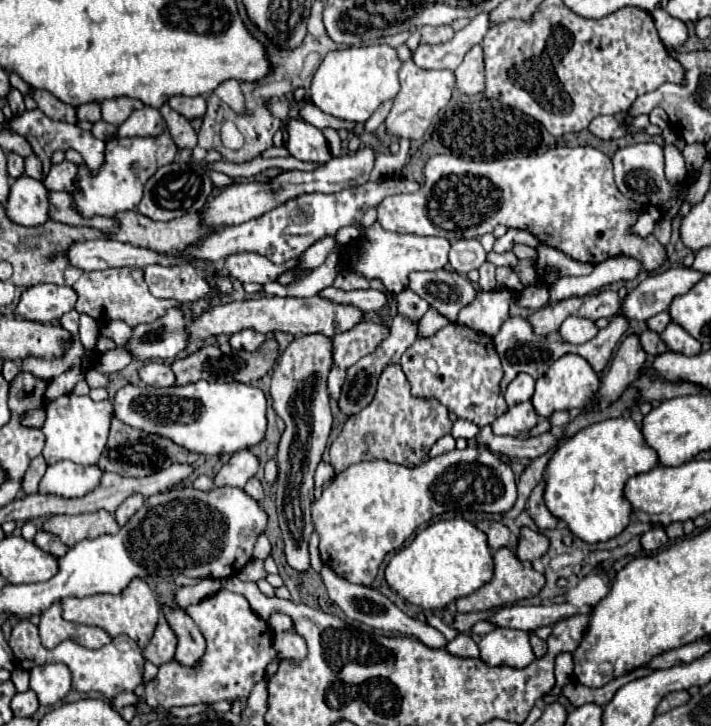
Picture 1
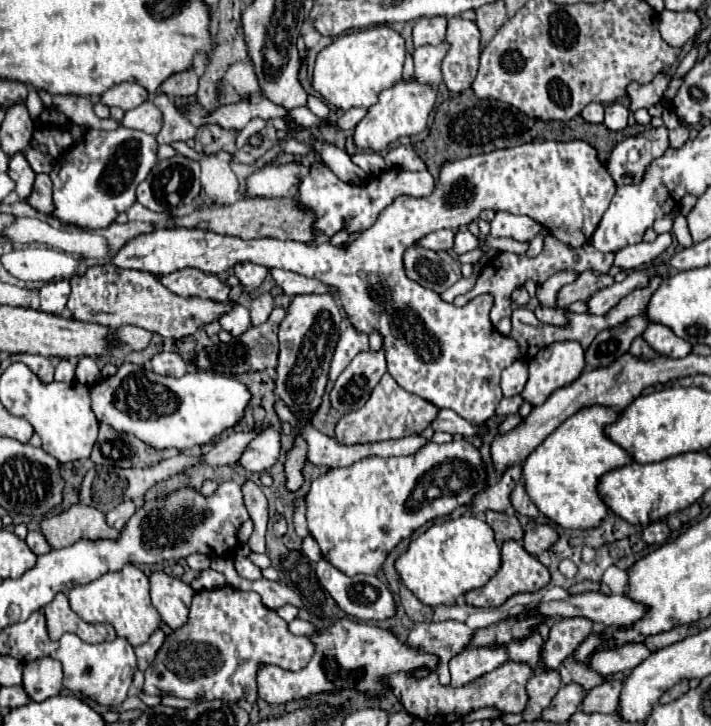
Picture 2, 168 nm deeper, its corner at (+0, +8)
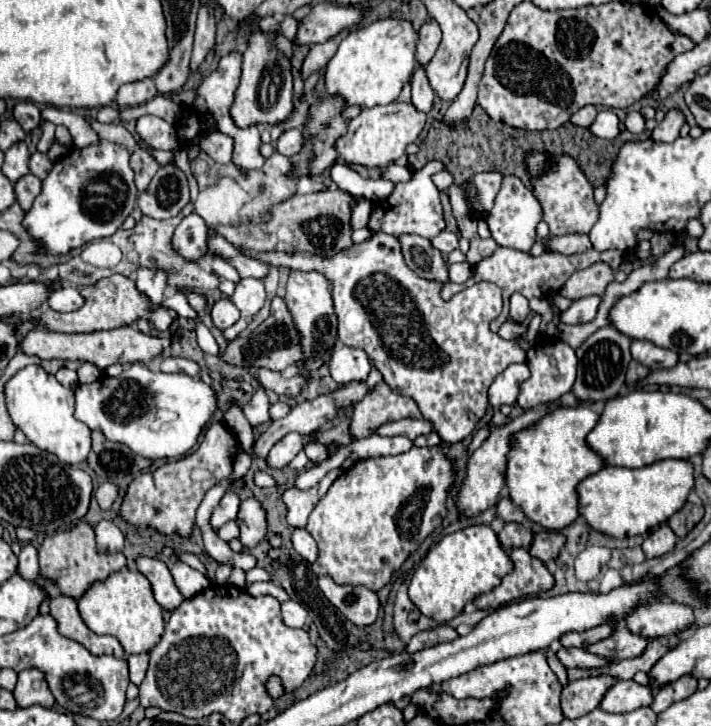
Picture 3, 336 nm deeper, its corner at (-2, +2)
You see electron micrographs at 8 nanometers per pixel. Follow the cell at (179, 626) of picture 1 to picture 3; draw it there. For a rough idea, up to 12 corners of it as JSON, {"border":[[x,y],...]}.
{"border":[[139,556],[137,568],[153,586],[155,600],[175,610],[185,598],[167,564]]}

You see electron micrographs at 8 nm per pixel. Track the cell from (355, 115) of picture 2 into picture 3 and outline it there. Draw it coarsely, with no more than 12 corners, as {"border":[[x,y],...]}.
{"border":[[285,130],[277,142],[275,152],[295,156],[303,146],[303,134]]}

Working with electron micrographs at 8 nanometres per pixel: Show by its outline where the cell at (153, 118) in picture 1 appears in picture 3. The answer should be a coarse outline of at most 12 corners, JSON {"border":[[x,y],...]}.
{"border":[[141,116],[135,126],[141,142],[175,150],[175,128],[159,116]]}

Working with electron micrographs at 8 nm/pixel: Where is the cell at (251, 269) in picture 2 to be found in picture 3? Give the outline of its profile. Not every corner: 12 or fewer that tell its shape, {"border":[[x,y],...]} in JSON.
{"border":[[243,278],[231,302],[239,308],[237,324],[223,332],[235,340],[265,304],[265,286]]}

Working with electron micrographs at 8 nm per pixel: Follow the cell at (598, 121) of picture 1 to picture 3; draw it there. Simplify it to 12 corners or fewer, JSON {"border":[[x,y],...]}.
{"border":[[585,106],[571,116],[571,122],[587,128],[597,116],[595,106]]}

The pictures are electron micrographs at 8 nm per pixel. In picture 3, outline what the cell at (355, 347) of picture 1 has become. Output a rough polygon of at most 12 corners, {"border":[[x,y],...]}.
{"border":[[343,346],[329,370],[337,384],[365,382],[371,372],[363,350]]}

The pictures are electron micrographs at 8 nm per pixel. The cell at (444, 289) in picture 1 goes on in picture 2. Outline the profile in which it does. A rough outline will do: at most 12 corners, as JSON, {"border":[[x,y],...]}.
{"border":[[411,246],[405,274],[437,294],[459,282],[449,252]]}

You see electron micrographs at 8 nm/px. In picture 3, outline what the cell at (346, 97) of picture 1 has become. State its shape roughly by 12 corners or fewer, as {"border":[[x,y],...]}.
{"border":[[381,18],[349,32],[325,68],[349,106],[395,102],[417,32]]}

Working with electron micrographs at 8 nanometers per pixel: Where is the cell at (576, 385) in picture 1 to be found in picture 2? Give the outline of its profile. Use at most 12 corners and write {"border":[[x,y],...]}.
{"border":[[555,342],[529,360],[521,396],[543,404],[585,368],[579,342]]}

